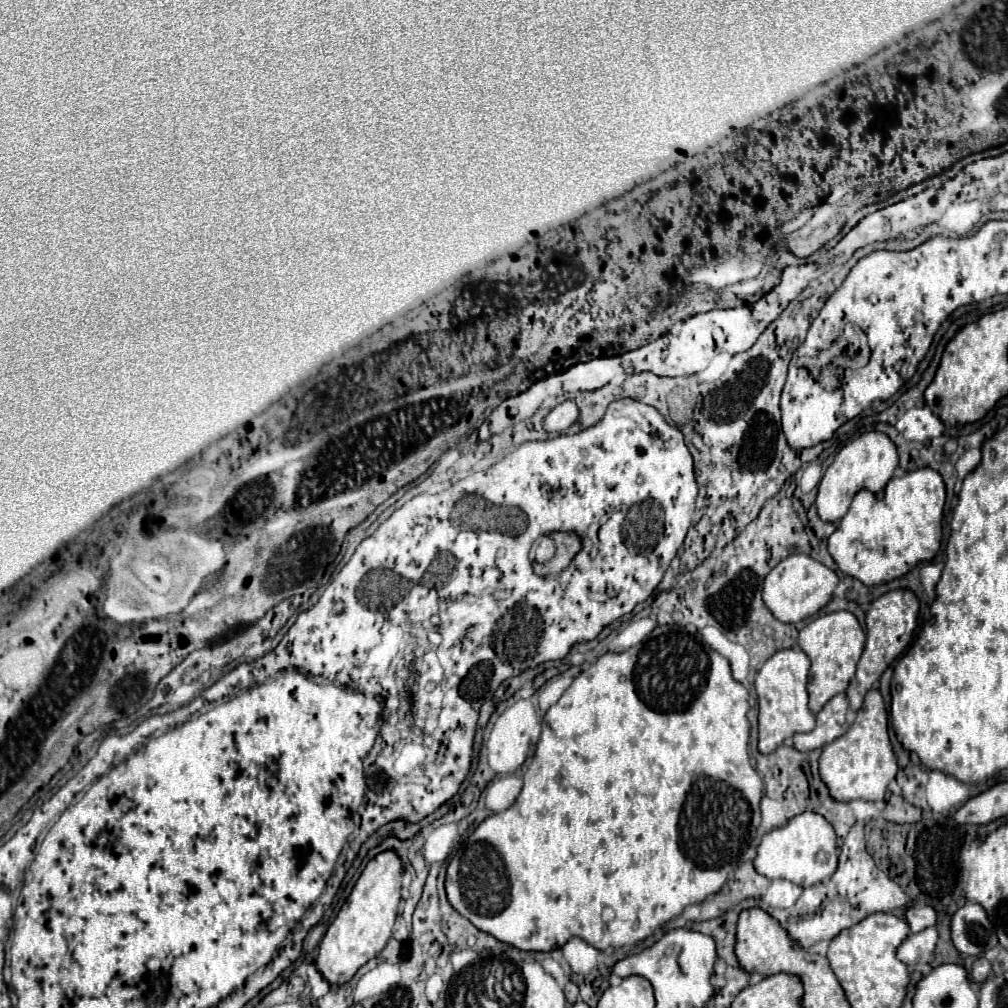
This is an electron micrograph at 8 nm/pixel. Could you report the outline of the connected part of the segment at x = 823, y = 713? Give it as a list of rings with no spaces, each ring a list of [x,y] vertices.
[[[845,693],[835,695],[819,713],[817,713],[817,727],[811,733],[797,733],[793,735],[793,745],[797,751],[813,751],[819,749],[847,731],[845,713],[849,709],[849,701]]]

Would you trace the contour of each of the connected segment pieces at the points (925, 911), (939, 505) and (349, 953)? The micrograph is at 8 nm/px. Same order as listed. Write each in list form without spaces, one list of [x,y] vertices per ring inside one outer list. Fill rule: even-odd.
[[[909,907],[905,919],[911,927],[911,933],[919,933],[927,927],[933,927],[937,921],[937,915],[933,907]]]
[[[929,467],[909,471],[905,477],[893,477],[883,499],[875,499],[869,491],[859,491],[837,531],[829,537],[829,553],[845,575],[865,585],[893,581],[937,555],[943,533],[943,505],[945,483]]]
[[[393,851],[377,855],[363,869],[349,899],[341,907],[339,915],[335,917],[319,945],[315,967],[331,985],[347,983],[369,959],[377,957],[387,945],[401,901],[401,871],[401,859]]]

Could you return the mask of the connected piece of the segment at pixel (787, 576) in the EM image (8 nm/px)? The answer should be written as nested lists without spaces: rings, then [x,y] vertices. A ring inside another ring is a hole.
[[[789,555],[783,559],[767,577],[763,587],[763,601],[769,611],[783,623],[799,623],[803,619],[813,617],[819,609],[823,609],[839,583],[835,571],[825,567],[823,563],[815,561],[809,555]]]

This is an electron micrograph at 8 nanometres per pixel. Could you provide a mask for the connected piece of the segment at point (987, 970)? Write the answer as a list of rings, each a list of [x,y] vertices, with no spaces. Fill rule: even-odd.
[[[981,957],[981,959],[977,959],[975,963],[973,963],[973,967],[971,967],[971,979],[973,979],[973,983],[983,983],[987,977],[991,975],[991,963],[985,959],[985,957]]]

